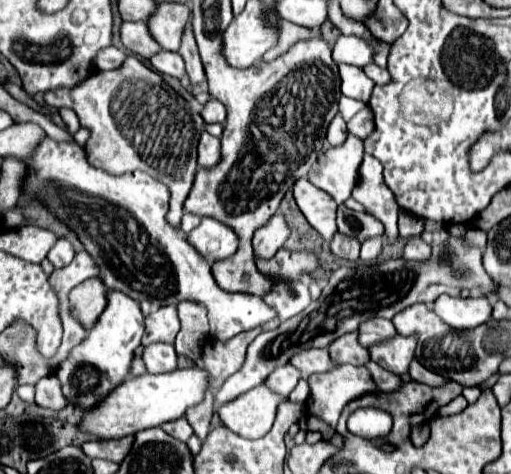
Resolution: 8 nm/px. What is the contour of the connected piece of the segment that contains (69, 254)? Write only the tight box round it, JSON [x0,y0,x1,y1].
[47,239,75,267]

